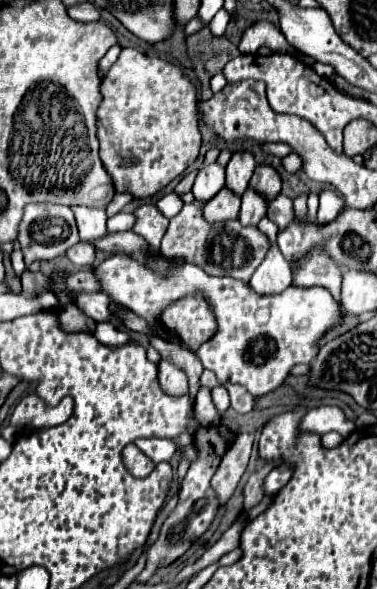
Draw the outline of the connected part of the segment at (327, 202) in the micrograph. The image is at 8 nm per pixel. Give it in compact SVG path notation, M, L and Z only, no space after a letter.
M323 190L323 192L319 194L317 224L319 224L319 226L325 226L325 224L329 224L331 220L335 220L343 206L345 206L345 202L343 202L343 198L341 198L337 192L333 192L333 190Z

